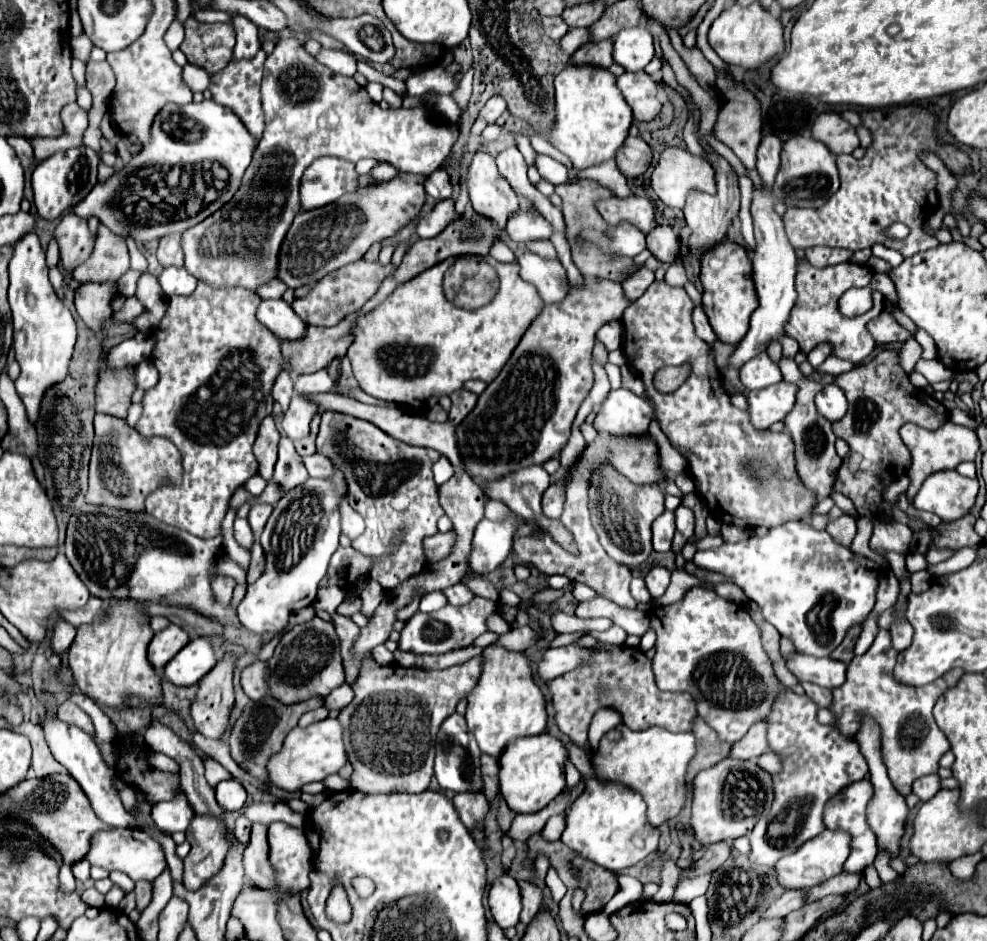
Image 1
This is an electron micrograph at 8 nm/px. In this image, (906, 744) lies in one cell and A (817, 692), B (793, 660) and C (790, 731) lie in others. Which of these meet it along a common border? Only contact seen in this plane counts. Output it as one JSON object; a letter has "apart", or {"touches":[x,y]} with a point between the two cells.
{"A":{"touches":[832,698]},"B":{"touches":[844,681]},"C":{"touches":[842,734]}}

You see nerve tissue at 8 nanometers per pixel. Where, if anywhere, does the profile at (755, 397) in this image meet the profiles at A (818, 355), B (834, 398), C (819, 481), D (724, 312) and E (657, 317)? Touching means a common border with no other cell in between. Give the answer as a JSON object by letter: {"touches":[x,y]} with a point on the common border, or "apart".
{"A":"apart","B":"apart","C":{"touches":[795,396]},"D":"apart","E":{"touches":[753,424]}}

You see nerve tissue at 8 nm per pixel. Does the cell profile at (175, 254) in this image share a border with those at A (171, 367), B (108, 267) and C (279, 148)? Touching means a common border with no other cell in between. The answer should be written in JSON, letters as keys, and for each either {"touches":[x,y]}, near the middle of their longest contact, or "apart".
{"A":"apart","B":"apart","C":{"touches":[182,250]}}

